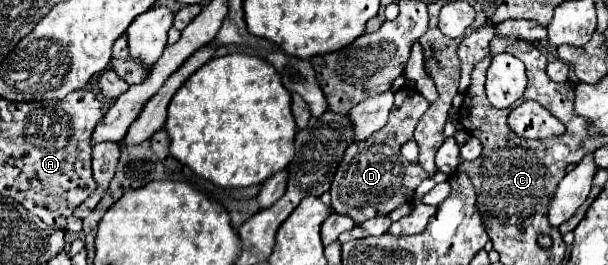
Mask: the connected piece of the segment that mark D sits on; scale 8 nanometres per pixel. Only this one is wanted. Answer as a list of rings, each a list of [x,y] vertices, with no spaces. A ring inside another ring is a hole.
[[[403,88],[395,92],[395,104],[389,114],[389,122],[381,130],[373,132],[373,136],[367,138],[365,142],[351,144],[345,150],[345,156],[335,172],[331,186],[331,206],[337,208],[339,204],[339,210],[343,210],[339,214],[347,214],[355,220],[355,224],[361,224],[379,214],[389,214],[391,210],[395,210],[405,202],[411,202],[415,188],[425,178],[429,178],[429,174],[421,170],[419,164],[405,162],[399,150],[407,140],[413,138],[413,130],[429,106],[431,104],[413,88]],[[393,122],[403,124],[397,126]]]

